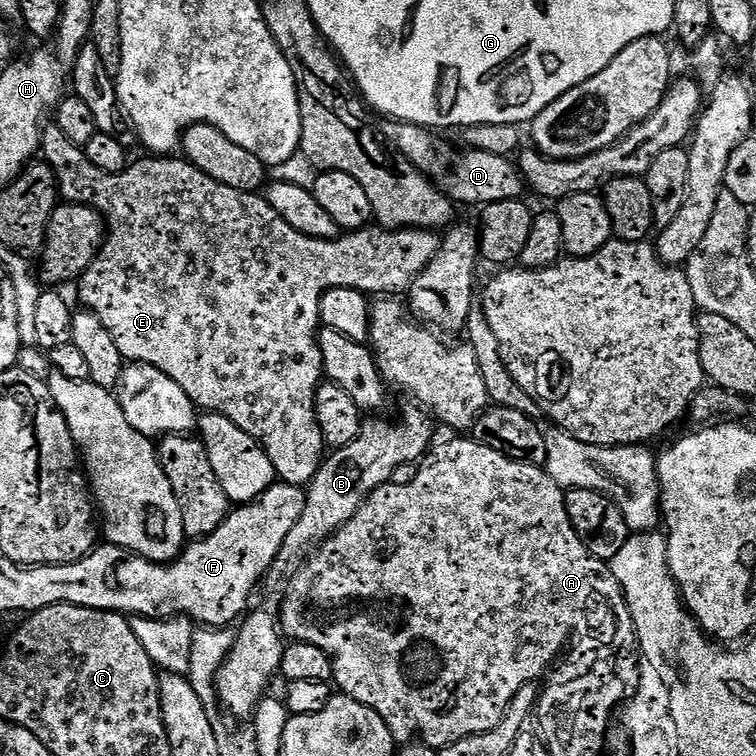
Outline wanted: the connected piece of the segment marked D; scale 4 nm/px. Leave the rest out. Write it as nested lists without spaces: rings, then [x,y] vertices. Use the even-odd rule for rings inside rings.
[[[391,118],[385,119],[379,125],[380,133],[382,133],[388,141],[391,142],[392,147],[398,149],[405,158],[413,164],[413,166],[428,177],[453,205],[460,206],[460,204],[477,204],[483,206],[486,204],[493,204],[494,202],[506,202],[507,200],[521,199],[526,192],[526,181],[519,167],[509,157],[499,156],[498,154],[486,154],[485,152],[477,152],[475,150],[463,150],[459,152],[452,144],[447,144],[443,140],[443,135],[437,134],[431,128],[423,128],[421,124],[411,124],[405,120],[393,120]]]

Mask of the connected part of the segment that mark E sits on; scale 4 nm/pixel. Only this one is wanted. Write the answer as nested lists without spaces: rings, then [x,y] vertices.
[[[48,126],[42,132],[42,160],[43,163],[52,167],[52,173],[56,176],[56,186],[59,195],[70,204],[89,204],[100,213],[107,232],[104,242],[100,246],[100,252],[96,260],[84,271],[84,275],[78,281],[80,287],[80,300],[85,309],[97,316],[110,330],[110,338],[118,350],[124,355],[125,361],[133,364],[149,364],[162,374],[174,378],[182,390],[186,390],[188,397],[196,404],[197,409],[204,412],[220,412],[234,426],[242,426],[250,438],[254,438],[266,450],[270,462],[274,462],[274,470],[277,477],[286,484],[299,484],[307,486],[318,474],[321,464],[324,463],[326,449],[322,430],[318,426],[316,417],[316,391],[320,389],[325,379],[324,367],[322,366],[322,350],[320,349],[320,300],[330,290],[335,288],[353,288],[365,294],[380,292],[381,297],[396,298],[407,293],[412,283],[426,270],[426,266],[434,258],[434,254],[440,249],[441,237],[435,231],[427,228],[381,228],[369,226],[357,228],[347,234],[341,234],[334,240],[319,240],[310,238],[306,234],[298,234],[274,206],[263,195],[255,192],[243,192],[233,190],[231,186],[222,186],[222,182],[214,182],[202,170],[189,164],[183,158],[148,158],[152,160],[140,160],[129,163],[123,172],[118,174],[106,174],[106,170],[98,170],[93,166],[90,158],[86,158],[83,147],[72,144],[62,130],[55,126]]]

